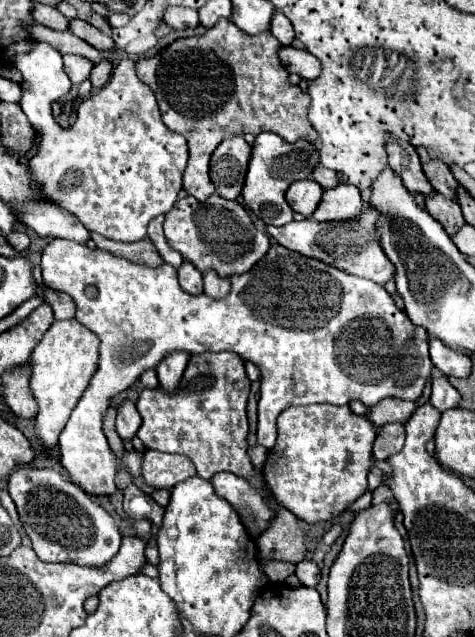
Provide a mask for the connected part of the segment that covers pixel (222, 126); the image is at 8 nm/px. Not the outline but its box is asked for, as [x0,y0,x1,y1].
[137,18,321,202]

